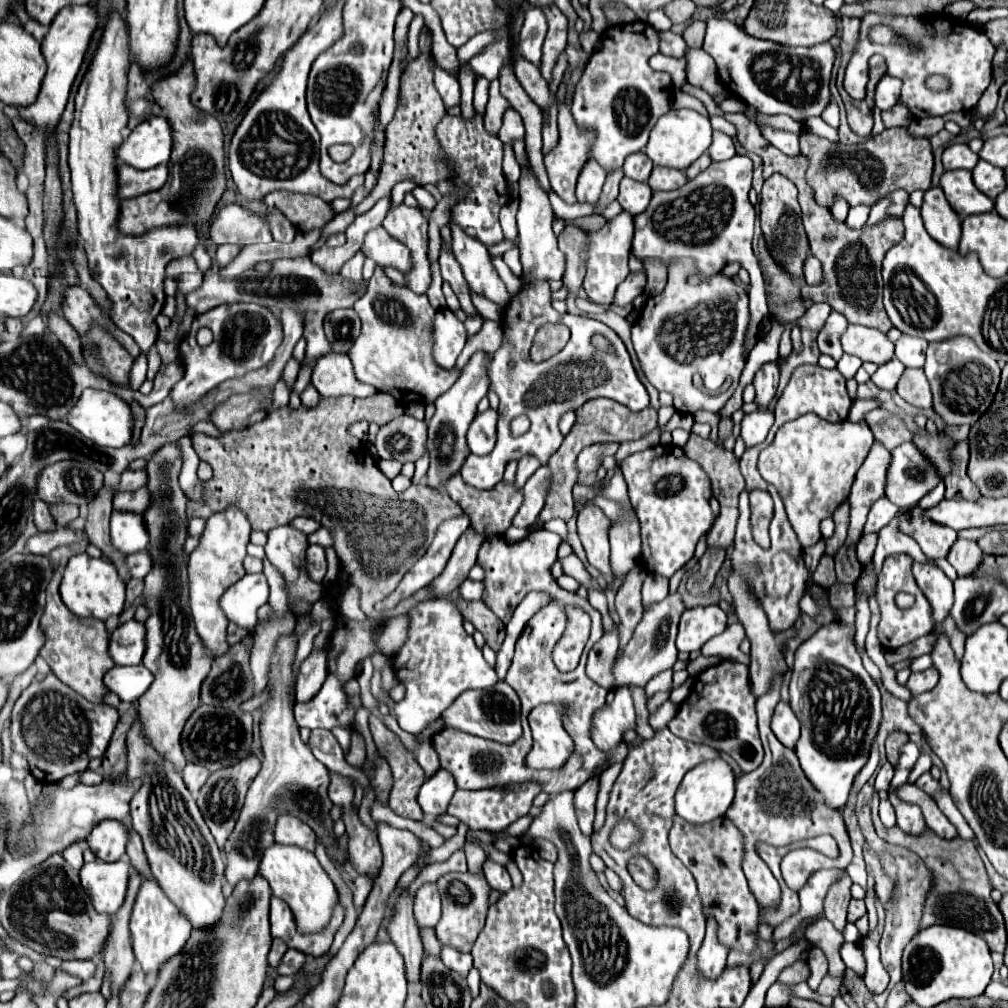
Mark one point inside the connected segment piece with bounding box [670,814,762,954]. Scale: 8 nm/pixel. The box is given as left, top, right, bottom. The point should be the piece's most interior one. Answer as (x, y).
(713, 852)

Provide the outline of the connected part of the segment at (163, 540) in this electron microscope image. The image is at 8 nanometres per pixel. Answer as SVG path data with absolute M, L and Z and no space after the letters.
M166 444L160 448L146 466L148 490L152 494L152 504L144 512L146 528L150 534L150 554L154 558L154 570L144 578L146 608L150 608L150 618L146 620L146 654L142 664L154 674L152 686L138 700L138 712L142 720L142 734L154 744L154 750L182 772L186 766L186 756L182 756L180 734L190 718L190 714L200 704L200 686L210 672L210 652L202 646L188 606L188 570L182 556L182 546L188 536L186 524L186 494L178 486L178 474L182 468L182 456L178 444Z

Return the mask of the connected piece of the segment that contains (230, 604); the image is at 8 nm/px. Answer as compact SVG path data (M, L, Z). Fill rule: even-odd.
M246 574L226 590L220 606L230 622L244 628L254 628L258 622L256 612L268 602L268 592L270 588L264 574Z

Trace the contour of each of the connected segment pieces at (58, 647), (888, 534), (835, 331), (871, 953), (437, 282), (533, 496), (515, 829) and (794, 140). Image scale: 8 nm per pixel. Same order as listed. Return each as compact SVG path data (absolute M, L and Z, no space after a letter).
M56 572L48 584L48 598L46 598L46 610L42 616L42 628L46 632L46 644L40 650L40 656L46 660L50 670L72 690L82 694L86 700L98 704L102 702L104 694L108 694L102 678L104 674L114 668L114 660L108 654L108 632L104 622L94 618L78 618L74 616L66 604L60 598L58 592L60 586L60 574Z
M898 510L898 516L894 516L894 520L890 520L890 524L886 528L882 528L882 532L878 532L878 546L876 546L876 552L874 552L876 577L880 574L884 558L890 556L890 554L896 554L896 552L908 552L916 562L922 562L922 564L936 564L936 562L930 562L922 554L922 550L916 544L916 540L912 540L910 536L906 536L906 534L900 532L898 518L902 514L906 514L906 510Z
M832 312L828 316L824 328L818 332L818 348L820 348L820 352L832 356L834 360L840 360L840 356L844 354L842 346L840 346L840 336L842 336L840 328L848 328L846 318L842 314L838 314L838 312Z
M866 938L866 946L864 946L864 954L866 954L866 976L864 976L864 984L872 994L882 994L888 986L888 972L884 970L882 962L880 962L880 952L878 952L878 944L870 938Z
M428 258L428 262L430 262L430 272L432 272L432 282L430 282L428 290L426 290L426 296L428 296L428 300L430 300L430 304L432 304L434 310L446 308L444 294L442 294L442 282L444 282L444 280L442 280L442 276L440 276L438 262L432 262L430 258Z
M542 466L530 476L530 480L522 488L524 502L512 520L514 526L530 528L536 522L540 510L544 508L544 498L546 498L548 486L550 486L550 468Z
M526 814L526 816L522 816L518 822L514 822L510 828L506 828L504 830L504 834L506 836L516 836L516 834L520 834L520 832L526 832L526 828L530 826L530 820L534 820L534 816L530 816L530 814Z
M760 126L760 132L762 132L762 136L764 136L772 146L776 146L778 150L782 150L784 154L788 154L788 156L798 156L798 154L800 154L798 134L784 132L784 130L774 130L774 128L764 128L764 126Z

